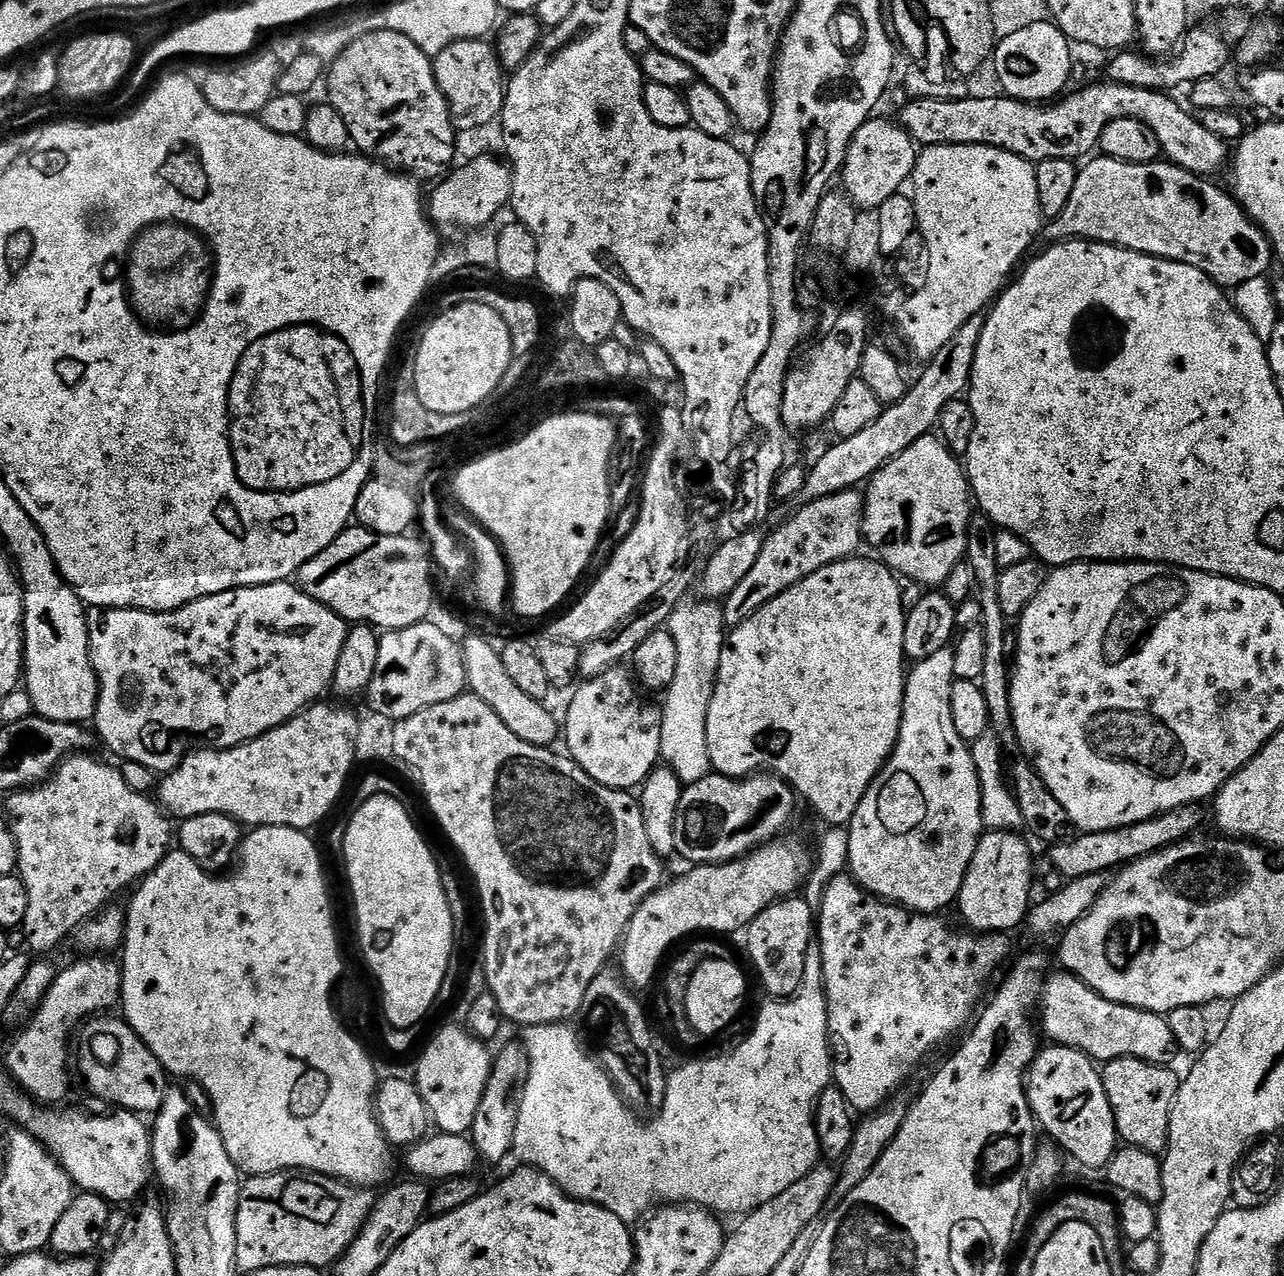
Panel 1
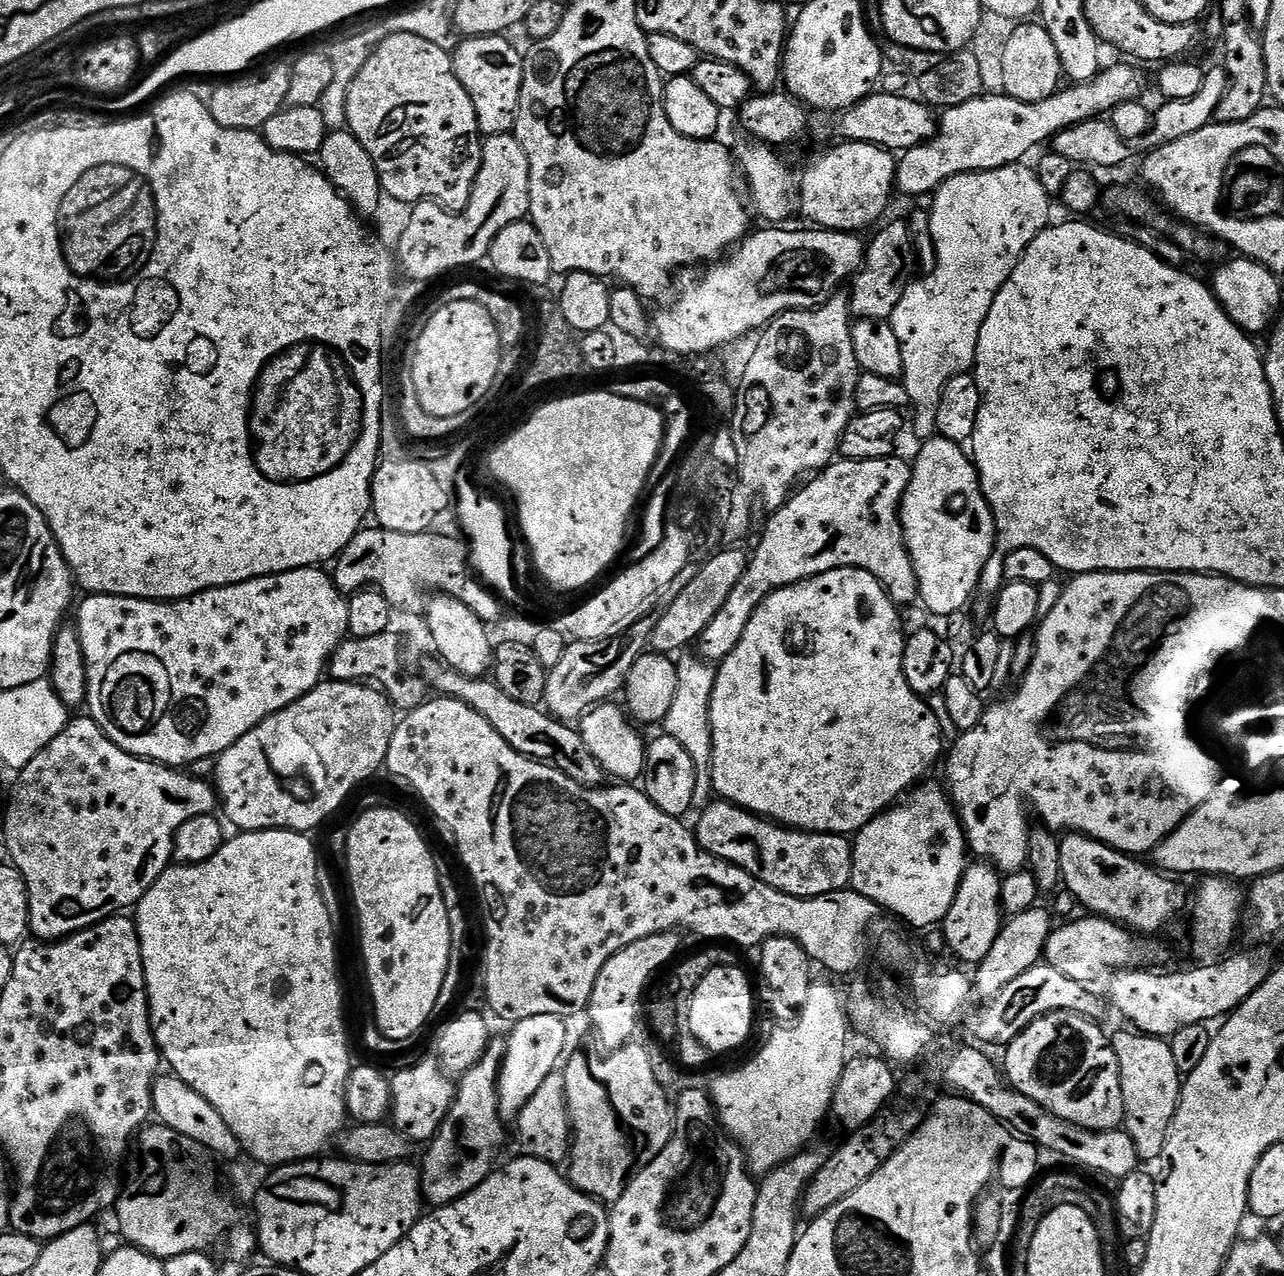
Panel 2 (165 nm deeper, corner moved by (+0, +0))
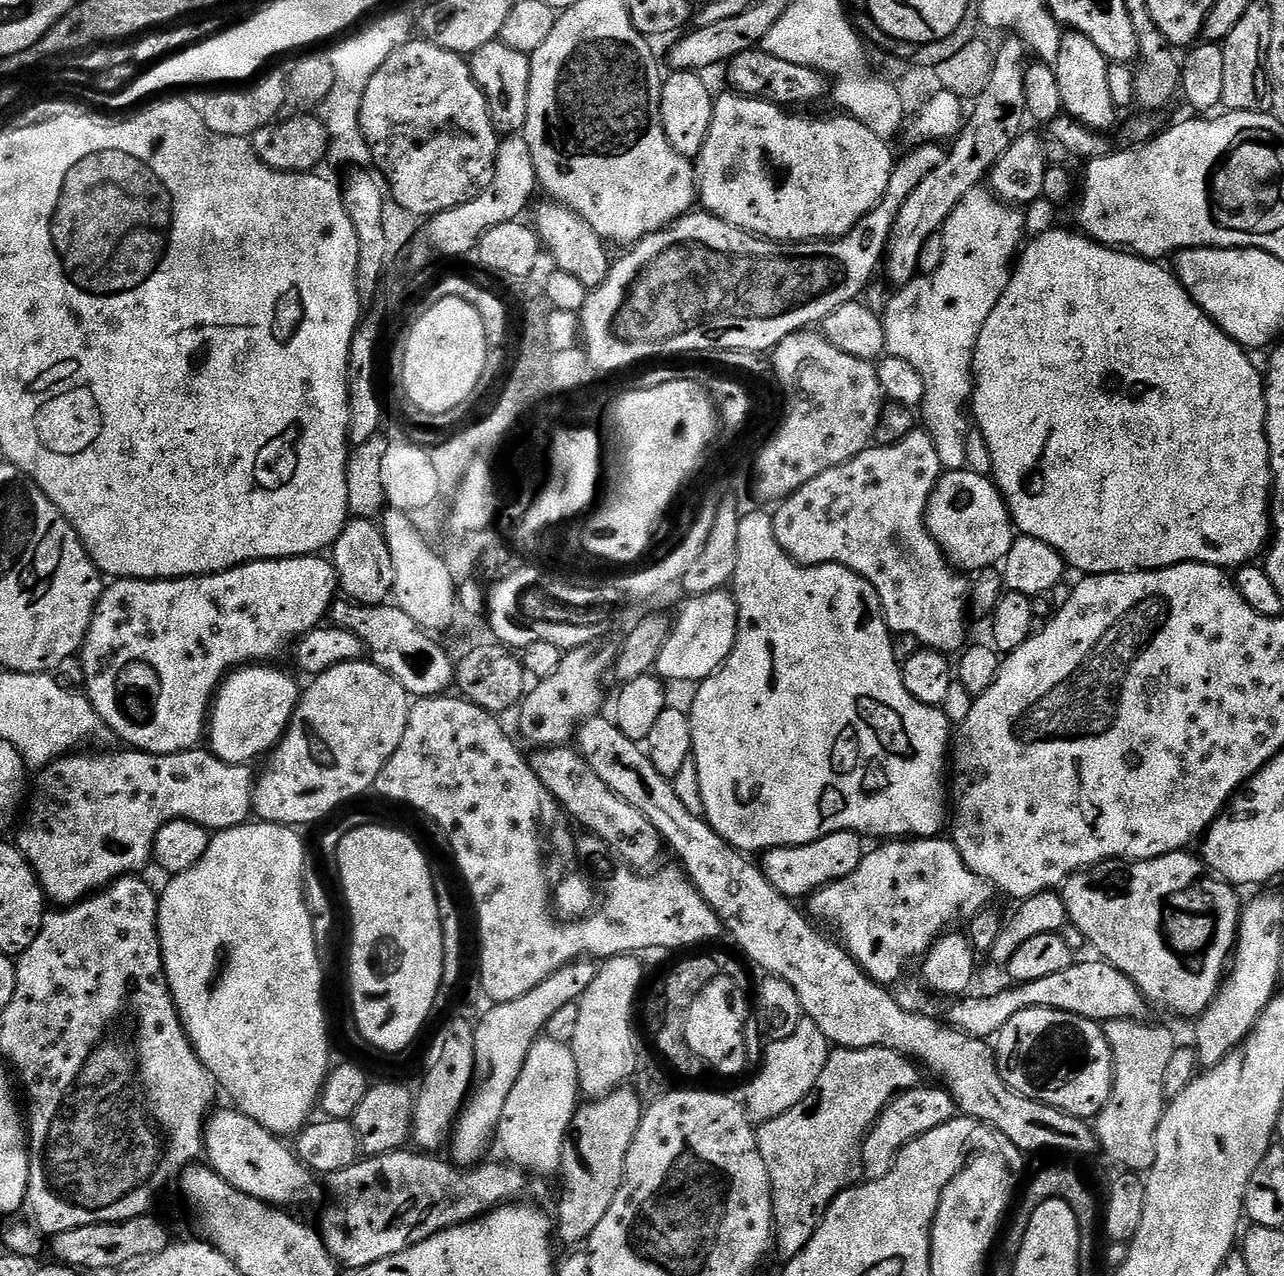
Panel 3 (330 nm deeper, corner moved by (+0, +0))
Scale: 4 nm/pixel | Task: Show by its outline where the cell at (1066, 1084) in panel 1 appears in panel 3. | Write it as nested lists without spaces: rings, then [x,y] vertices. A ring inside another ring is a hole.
[[[1049,1008],[1022,1010],[1022,1014],[1014,1014],[1014,1018],[1010,1018],[1010,1022],[1006,1022],[1006,1026],[995,1037],[994,1051],[1000,1077],[1015,1092],[1049,1104],[1059,1112],[1077,1116],[1079,1120],[1088,1122],[1099,1116],[1112,1093],[1114,1062],[1110,1042],[1097,1021],[1087,1020],[1078,1014],[1066,1014],[1062,1010]]]

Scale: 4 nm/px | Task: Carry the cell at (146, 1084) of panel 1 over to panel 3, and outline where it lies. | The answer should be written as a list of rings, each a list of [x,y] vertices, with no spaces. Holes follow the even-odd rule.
[[[227,1106],[219,1112],[213,1111],[204,1126],[204,1156],[207,1167],[216,1171],[230,1186],[258,1198],[264,1204],[292,1206],[308,1204],[320,1196],[320,1184],[312,1169],[296,1159],[295,1151],[288,1148],[281,1137],[266,1130],[254,1118]]]

